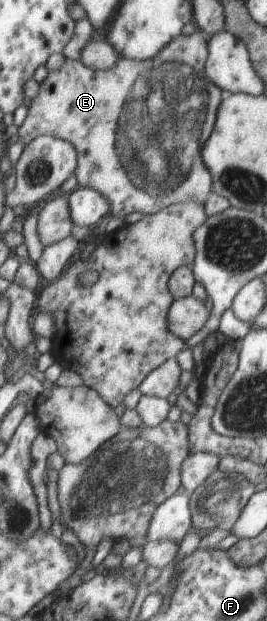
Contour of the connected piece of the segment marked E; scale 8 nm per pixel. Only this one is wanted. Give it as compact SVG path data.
M198 30L191 36L181 34L161 48L153 59L123 57L111 69L93 70L67 57L59 71L48 70L39 95L26 102L29 113L18 129L20 140L27 144L41 135L52 135L68 141L78 157L75 174L79 186L99 192L110 205L116 222L136 212L153 215L175 203L205 204L212 192L212 177L202 160L202 149L212 134L225 96L206 77L208 40L207 34Z

